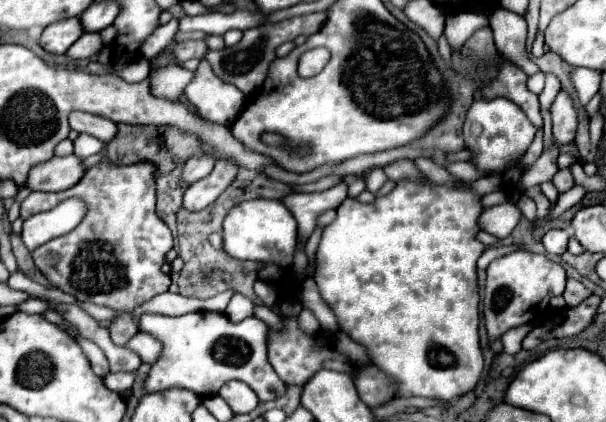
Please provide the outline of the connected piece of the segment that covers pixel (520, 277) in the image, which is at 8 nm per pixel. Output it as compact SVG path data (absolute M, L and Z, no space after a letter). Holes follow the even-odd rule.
M516 250L502 258L496 258L486 268L486 290L484 290L484 320L488 340L494 342L514 326L526 324L550 306L550 298L562 296L566 290L566 272L560 264L548 260L542 254ZM548 304L548 306L546 306Z

